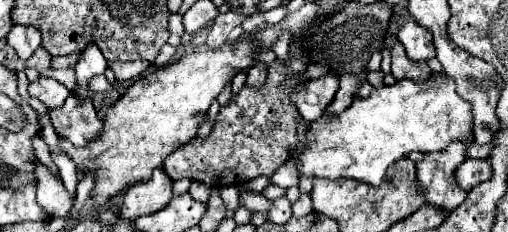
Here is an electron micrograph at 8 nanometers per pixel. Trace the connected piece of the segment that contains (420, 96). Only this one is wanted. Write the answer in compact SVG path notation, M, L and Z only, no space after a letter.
M433 74L425 84L399 80L393 86L375 88L367 98L355 98L341 114L331 114L309 122L305 144L291 150L289 160L297 158L301 176L313 178L351 178L379 186L387 168L409 152L439 152L453 140L471 142L471 104L457 94L455 80L445 74Z

